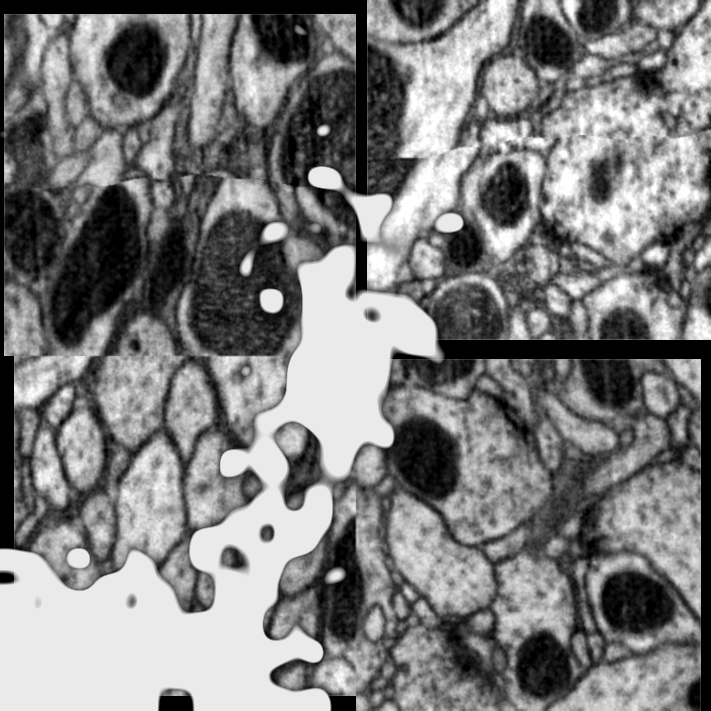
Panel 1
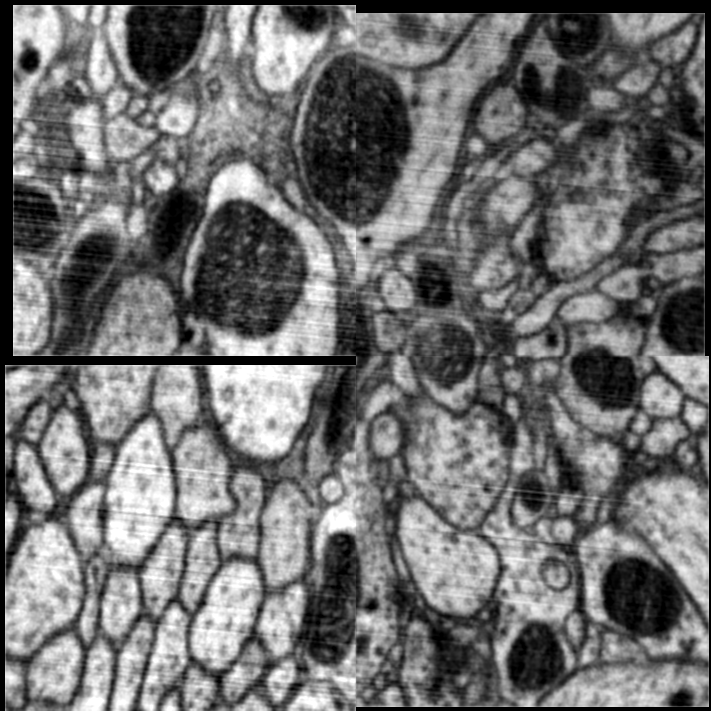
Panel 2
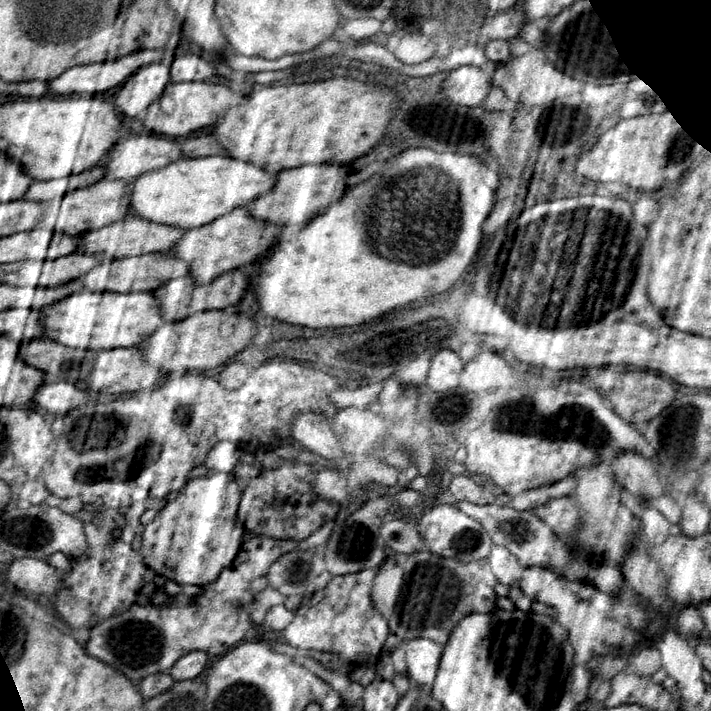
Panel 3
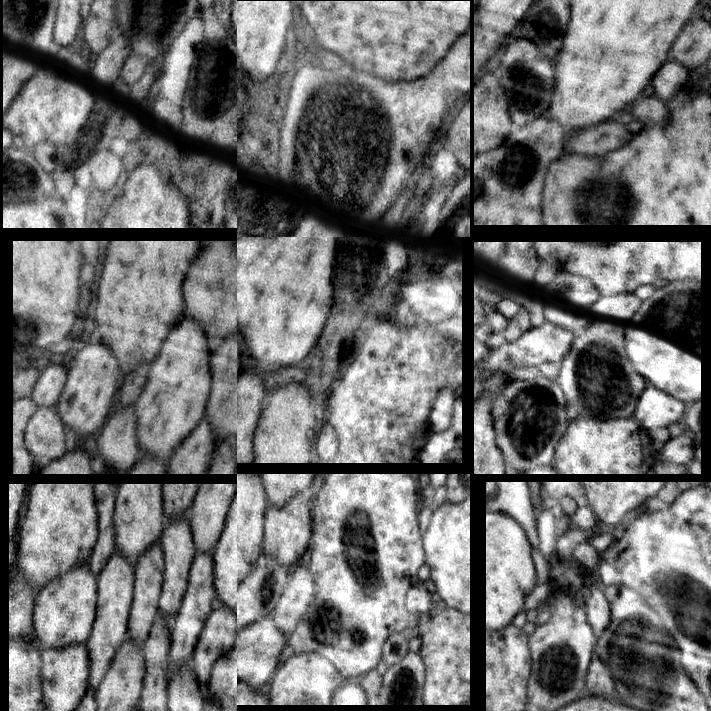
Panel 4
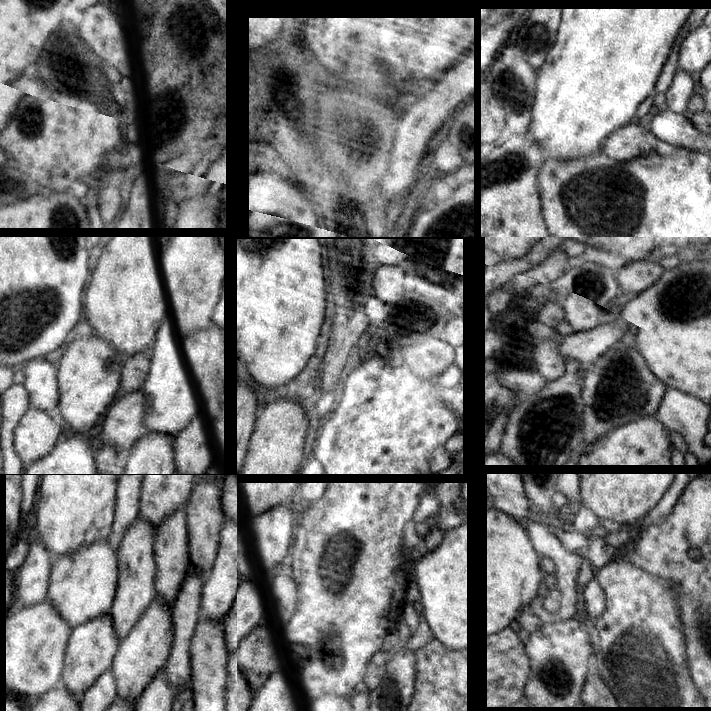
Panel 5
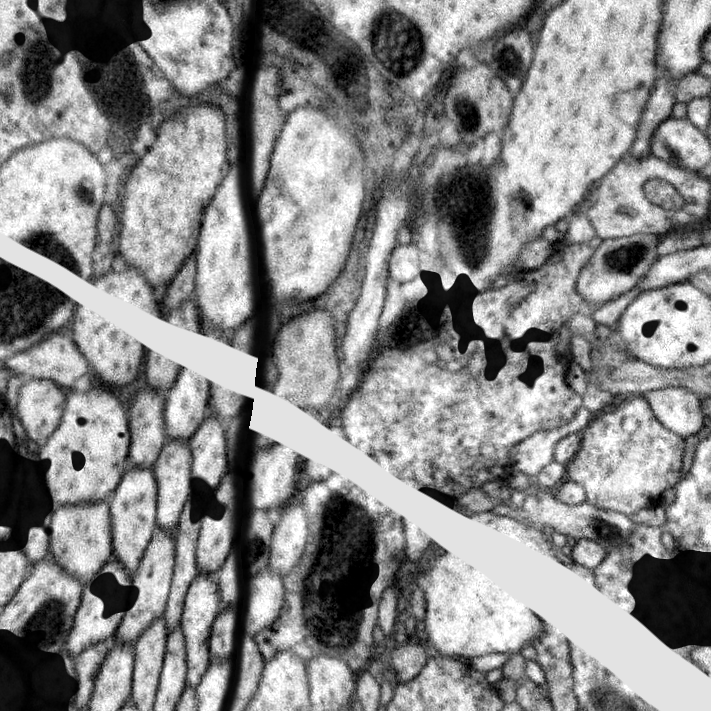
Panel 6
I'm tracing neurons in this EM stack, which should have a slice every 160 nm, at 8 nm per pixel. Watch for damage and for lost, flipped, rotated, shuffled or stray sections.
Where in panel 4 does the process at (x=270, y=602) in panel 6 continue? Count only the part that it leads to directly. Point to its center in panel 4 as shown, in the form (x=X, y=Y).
(x=252, y=656)

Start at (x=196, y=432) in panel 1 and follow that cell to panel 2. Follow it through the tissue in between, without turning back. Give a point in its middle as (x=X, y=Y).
(x=177, y=396)

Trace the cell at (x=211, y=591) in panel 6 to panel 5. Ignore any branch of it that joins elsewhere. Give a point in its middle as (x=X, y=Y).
(x=208, y=669)

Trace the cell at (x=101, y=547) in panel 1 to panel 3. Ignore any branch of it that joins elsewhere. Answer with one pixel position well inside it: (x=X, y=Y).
(x=134, y=157)

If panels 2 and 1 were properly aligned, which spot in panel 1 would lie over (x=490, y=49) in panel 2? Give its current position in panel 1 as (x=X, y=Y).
(x=493, y=22)

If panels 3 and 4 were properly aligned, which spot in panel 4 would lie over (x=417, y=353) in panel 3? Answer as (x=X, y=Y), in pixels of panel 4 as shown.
(x=380, y=248)

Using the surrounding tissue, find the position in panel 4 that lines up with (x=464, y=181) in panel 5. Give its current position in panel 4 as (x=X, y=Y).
(x=453, y=198)

